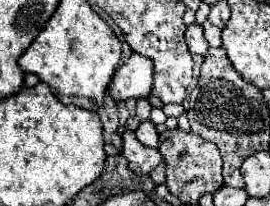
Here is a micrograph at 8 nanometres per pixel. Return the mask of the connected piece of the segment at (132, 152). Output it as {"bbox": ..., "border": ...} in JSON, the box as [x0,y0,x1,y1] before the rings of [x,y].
{"bbox":[121,131,161,175],"border":[[[127,131],[123,135],[121,153],[129,161],[129,169],[137,175],[149,175],[161,163],[161,153],[157,149],[141,145],[133,131]]]}

